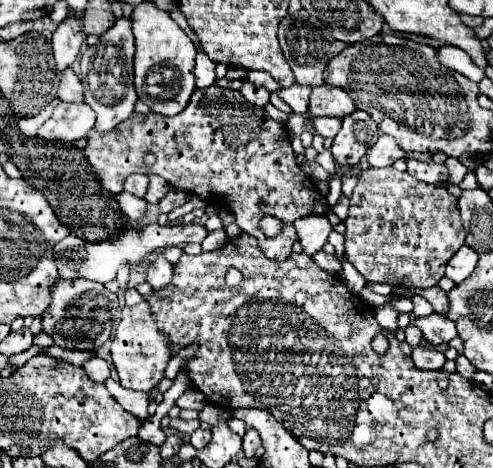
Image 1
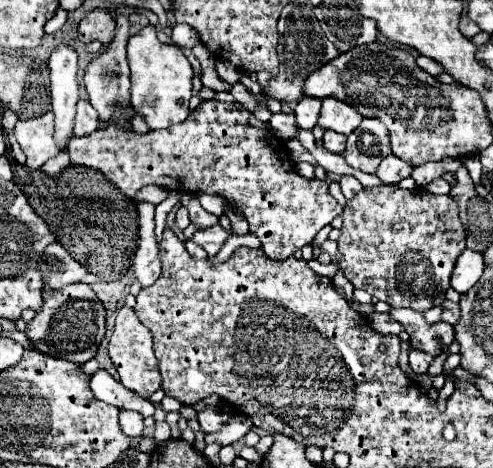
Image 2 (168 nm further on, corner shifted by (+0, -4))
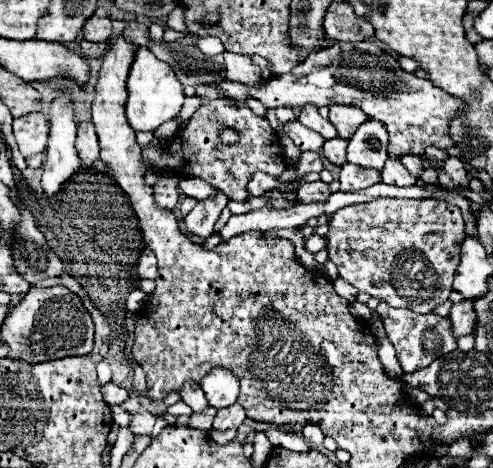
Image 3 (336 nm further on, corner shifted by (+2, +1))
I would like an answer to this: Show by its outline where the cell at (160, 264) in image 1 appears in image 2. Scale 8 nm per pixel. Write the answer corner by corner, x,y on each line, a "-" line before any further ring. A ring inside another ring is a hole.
145,201
136,202
139,216
139,247
133,259
133,271
143,287
153,285
161,277
161,261
155,239
155,207

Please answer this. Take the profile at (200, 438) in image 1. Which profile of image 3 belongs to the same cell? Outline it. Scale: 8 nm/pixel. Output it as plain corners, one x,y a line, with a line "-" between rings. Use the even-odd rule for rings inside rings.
239,404
221,408
213,420
213,428
215,430
227,430
227,428
237,428
243,424
243,420
247,418
245,410

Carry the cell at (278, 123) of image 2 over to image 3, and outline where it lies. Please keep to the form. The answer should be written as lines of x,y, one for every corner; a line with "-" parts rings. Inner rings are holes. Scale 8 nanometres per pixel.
289,122
289,124
285,124
283,134
289,136
301,152
305,152
305,150
319,152
319,150
323,148
323,142
325,142
325,140
321,140
321,136
319,136
317,132
313,132
313,130
309,130
309,128
301,126
299,122

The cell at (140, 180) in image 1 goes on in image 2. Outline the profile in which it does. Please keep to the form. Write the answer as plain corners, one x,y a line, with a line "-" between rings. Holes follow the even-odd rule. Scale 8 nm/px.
153,185
143,187
143,189
139,189
139,193
137,193
137,201
149,201
149,203
153,203
153,205
161,203
165,197
167,197
167,189
159,189
159,187
153,187

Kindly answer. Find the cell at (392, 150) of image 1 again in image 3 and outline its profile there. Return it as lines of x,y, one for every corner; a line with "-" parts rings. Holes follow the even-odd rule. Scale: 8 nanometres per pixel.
389,158
383,168
383,182
393,184
393,186
413,186
417,182
417,178
411,176
399,160

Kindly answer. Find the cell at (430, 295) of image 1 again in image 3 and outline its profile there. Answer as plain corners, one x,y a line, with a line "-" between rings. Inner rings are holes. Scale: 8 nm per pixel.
463,300
459,304
453,304
451,314
449,314
451,322
453,322
453,332
455,336
467,336
473,334
473,324
477,324
477,314
473,312
473,304
469,300

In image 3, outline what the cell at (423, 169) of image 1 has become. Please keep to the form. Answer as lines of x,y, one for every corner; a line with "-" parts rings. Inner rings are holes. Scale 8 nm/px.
409,152
409,156
401,156
401,164
413,174
419,176
423,172
423,158
421,156
413,156
413,152

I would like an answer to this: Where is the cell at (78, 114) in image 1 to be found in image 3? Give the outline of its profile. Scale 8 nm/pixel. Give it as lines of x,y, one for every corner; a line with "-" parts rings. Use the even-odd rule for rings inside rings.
41,112
27,114
13,120
13,134
19,146
19,152
27,158
45,150
47,144
47,122

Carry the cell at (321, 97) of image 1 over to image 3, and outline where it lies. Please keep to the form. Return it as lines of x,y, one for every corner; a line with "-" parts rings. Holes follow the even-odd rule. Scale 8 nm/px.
333,104
333,106
329,106
329,120
335,124
339,136
349,140
353,136
353,132
359,128
359,124
363,124
367,120
367,116
359,108

